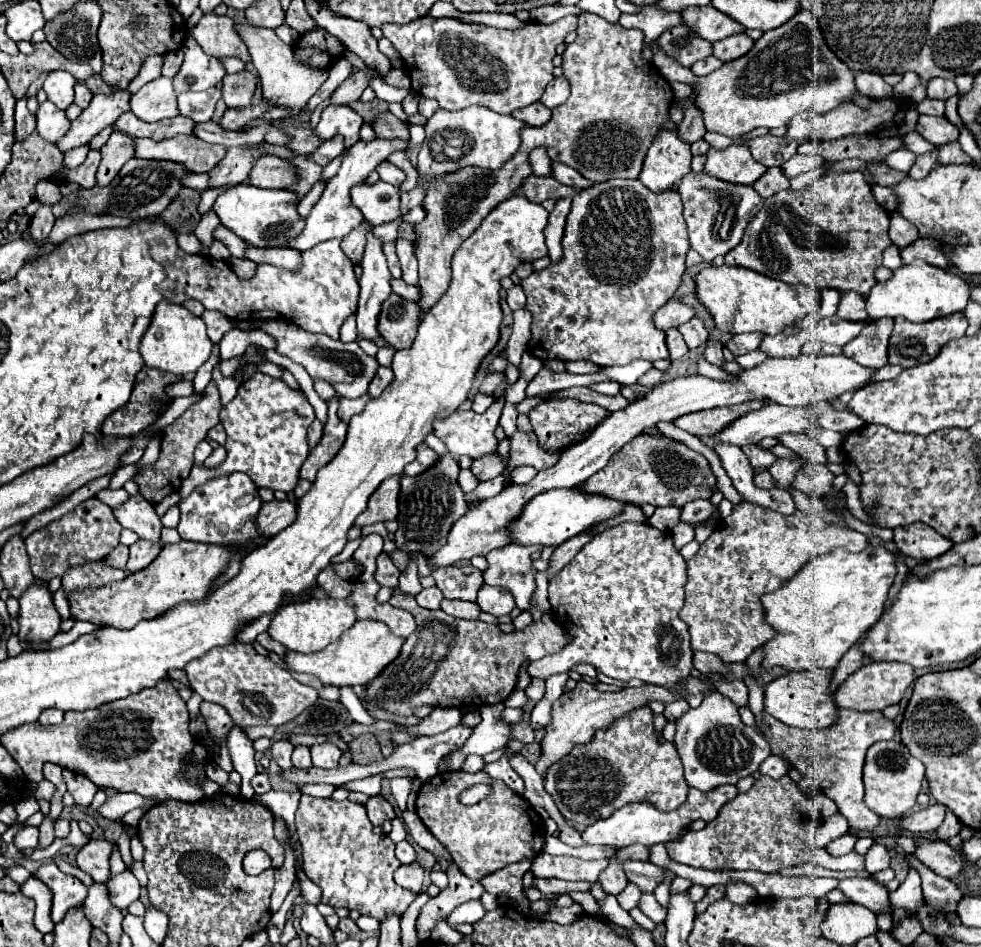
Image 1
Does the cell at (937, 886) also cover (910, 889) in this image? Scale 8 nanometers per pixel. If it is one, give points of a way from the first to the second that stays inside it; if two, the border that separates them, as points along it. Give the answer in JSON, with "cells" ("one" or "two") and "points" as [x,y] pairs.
{"cells":"two","points":[[909,868],[914,868],[920,874],[923,896],[927,904]]}

